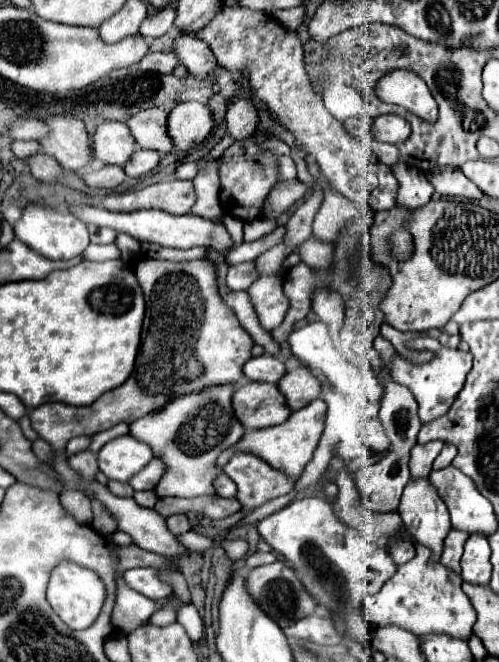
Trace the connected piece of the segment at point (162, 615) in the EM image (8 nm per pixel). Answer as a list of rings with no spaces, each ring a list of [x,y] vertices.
[[[174,593],[170,596],[170,602],[164,608],[158,610],[149,619],[155,626],[166,626],[176,621],[176,606],[180,606],[181,601],[177,599]]]

